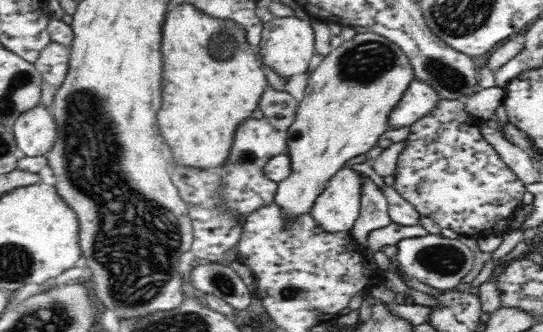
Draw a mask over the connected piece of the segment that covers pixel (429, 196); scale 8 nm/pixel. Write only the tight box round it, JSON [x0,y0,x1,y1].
[393,100,526,238]

